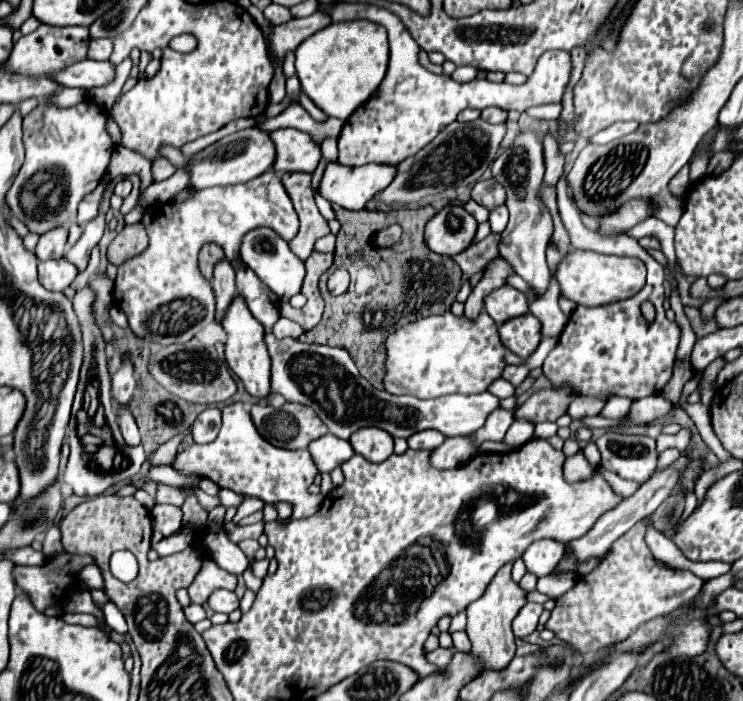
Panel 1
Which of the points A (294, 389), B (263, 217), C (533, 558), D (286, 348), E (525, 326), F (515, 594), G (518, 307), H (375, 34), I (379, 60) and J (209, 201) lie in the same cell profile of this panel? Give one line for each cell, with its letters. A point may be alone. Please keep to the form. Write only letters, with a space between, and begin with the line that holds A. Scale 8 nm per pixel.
A D
B J
C
E
F
G
H I

